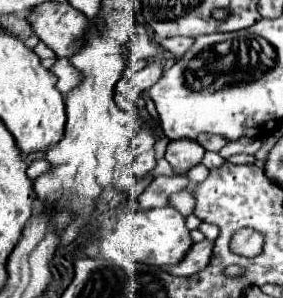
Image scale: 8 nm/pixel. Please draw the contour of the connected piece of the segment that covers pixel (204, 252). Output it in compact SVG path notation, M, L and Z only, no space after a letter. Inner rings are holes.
M203 239L201 243L191 245L191 251L187 251L187 255L183 257L183 263L175 263L175 267L161 267L161 269L171 275L181 275L181 277L195 275L203 267L207 267L211 259L211 249L213 249L213 243L209 239Z

